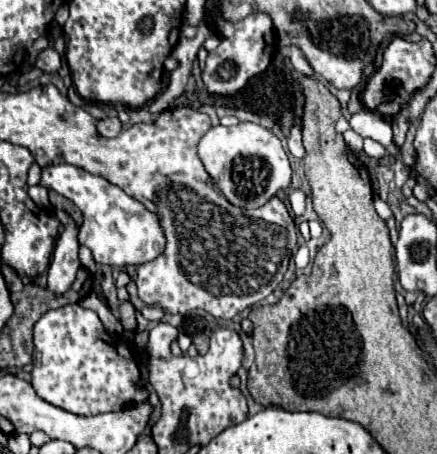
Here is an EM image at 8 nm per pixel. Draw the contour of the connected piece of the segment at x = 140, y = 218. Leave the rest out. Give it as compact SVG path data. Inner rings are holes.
M50 165L42 171L42 181L46 189L54 189L72 203L80 207L83 223L79 227L78 243L92 251L96 263L108 267L142 265L164 253L166 237L160 225L160 217L148 211L140 201L126 195L120 187L112 185L100 175L90 175L88 171L74 165Z

